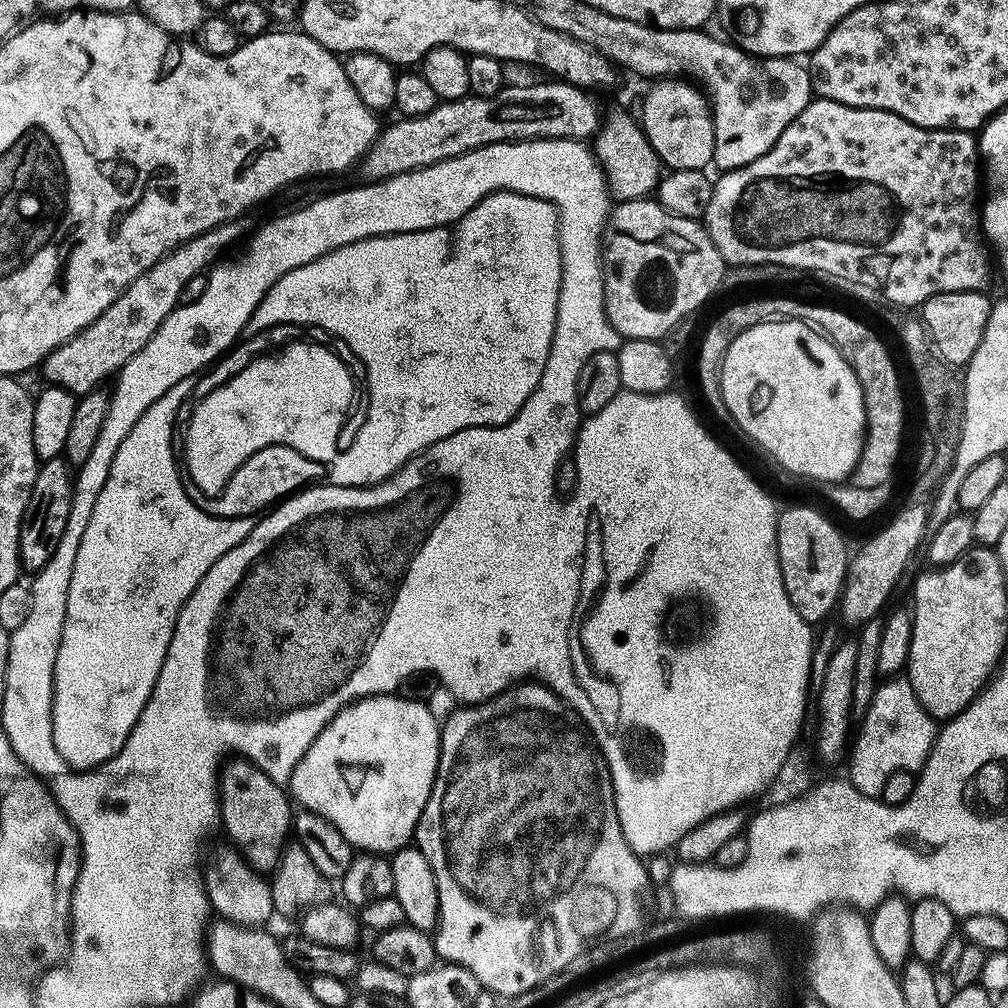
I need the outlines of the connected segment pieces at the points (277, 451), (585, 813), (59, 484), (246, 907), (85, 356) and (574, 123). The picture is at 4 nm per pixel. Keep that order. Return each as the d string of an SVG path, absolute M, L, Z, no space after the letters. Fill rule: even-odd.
M286 446L260 450L231 478L220 497L203 501L204 511L223 520L251 519L271 510L297 492L315 485L318 466L310 458Z
M525 682L517 684L515 688L508 689L508 691L503 692L500 696L495 696L492 700L487 700L485 704L460 706L457 709L457 712L448 721L443 721L442 724L442 731L440 733L440 769L436 772L434 790L430 794L430 802L422 814L420 825L416 828L415 839L415 843L418 845L420 851L426 854L426 858L434 870L434 878L438 881L438 890L440 891L440 922L438 925L438 935L434 940L436 954L441 961L457 964L461 968L468 968L469 971L475 974L481 989L490 991L499 998L521 996L522 994L526 994L527 991L534 990L536 986L542 986L548 978L562 974L563 971L566 971L567 968L571 967L576 960L585 954L586 947L584 947L584 944L608 933L611 929L613 934L616 935L616 938L635 937L637 934L644 932L646 925L649 923L648 911L651 910L656 896L652 893L652 880L648 877L647 866L644 865L647 863L641 857L637 856L636 851L626 842L626 834L622 830L622 822L618 818L616 791L612 785L612 775L608 769L608 763L604 761L604 755L596 747L596 742L592 739L588 729L584 727L584 721L560 697L554 695L547 686L539 682ZM460 836L468 836L468 853L465 856L460 856Z
M67 459L45 460L41 463L20 535L20 567L25 573L40 573L54 558L62 542L62 534L66 534L66 526L70 526L70 510L74 506L75 489L74 469Z
M231 846L220 848L212 857L207 857L206 867L204 868L204 889L208 892L208 903L211 911L216 912L221 921L234 926L243 928L263 928L269 927L268 923L274 920L276 911L274 910L274 894L272 885L261 873L255 872L252 867L244 860L243 856Z
M243 219L233 220L230 224L223 224L206 234L183 244L174 250L158 266L154 266L142 278L131 284L125 292L116 299L114 306L98 318L82 334L78 334L66 346L54 350L50 358L44 361L42 373L48 379L49 385L65 388L77 398L89 396L97 391L104 383L126 367L158 334L162 322L170 318L170 314L180 307L182 294L194 278L205 275L221 259L220 256L231 244L236 244L244 236Z
M548 82L552 84L528 84L525 88L512 88L506 86L496 96L474 96L467 95L462 100L450 100L447 102L437 103L433 112L425 116L413 116L411 118L397 119L397 124L392 124L381 131L380 137L374 142L374 146L364 155L363 160L358 165L358 173L360 172L361 181L369 184L380 184L384 180L390 178L398 178L402 174L410 174L411 172L421 172L424 168L430 166L438 166L442 162L446 162L450 158L458 158L462 154L470 154L474 150L482 150L486 146L494 146L495 144L515 144L521 140L579 140L581 142L588 142L595 137L600 130L602 123L602 115L600 116L600 108L591 100L589 93L582 88L575 88L573 84L567 82Z

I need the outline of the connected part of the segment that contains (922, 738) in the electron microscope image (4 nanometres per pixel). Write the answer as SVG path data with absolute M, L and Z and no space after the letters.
M892 678L881 683L874 694L873 704L868 713L862 717L861 726L858 728L858 735L854 740L854 747L850 752L850 764L852 760L852 776L850 783L858 790L858 794L866 794L866 798L881 799L886 782L891 776L900 771L919 773L923 771L925 762L929 760L933 746L936 745L938 735L938 722L918 702L918 694L914 694L914 686L907 678Z

